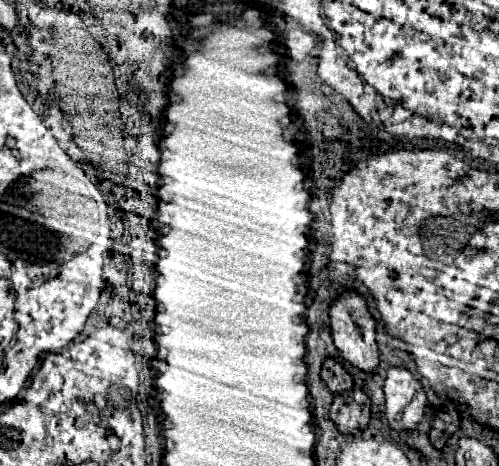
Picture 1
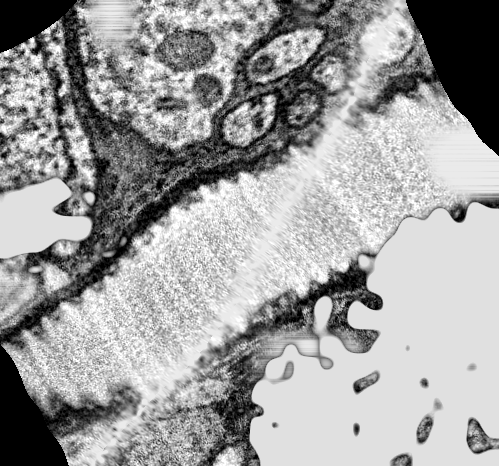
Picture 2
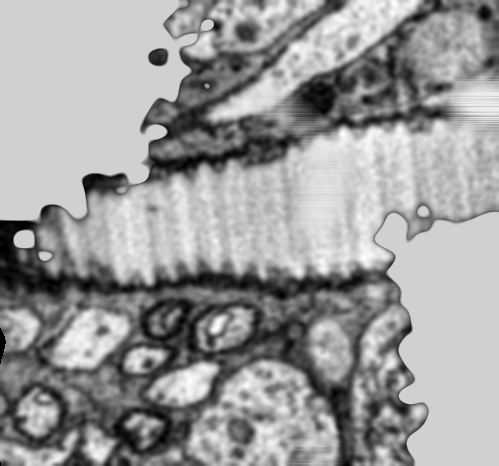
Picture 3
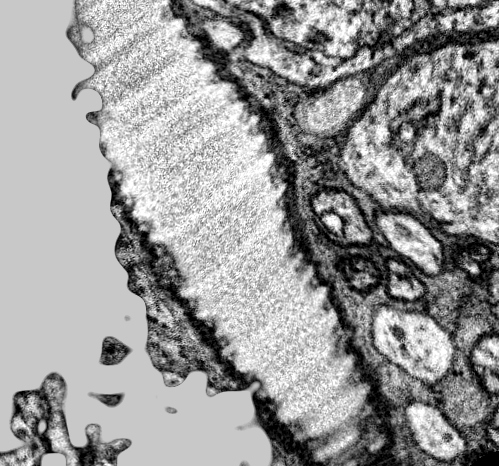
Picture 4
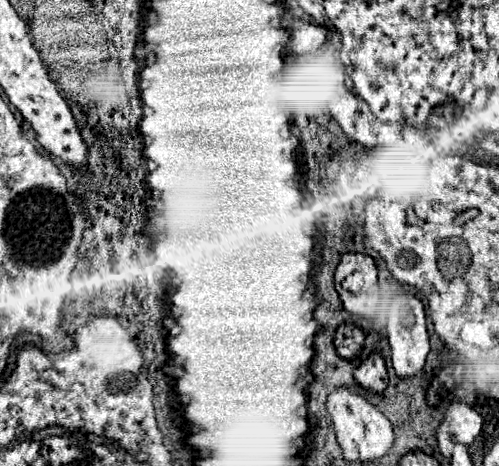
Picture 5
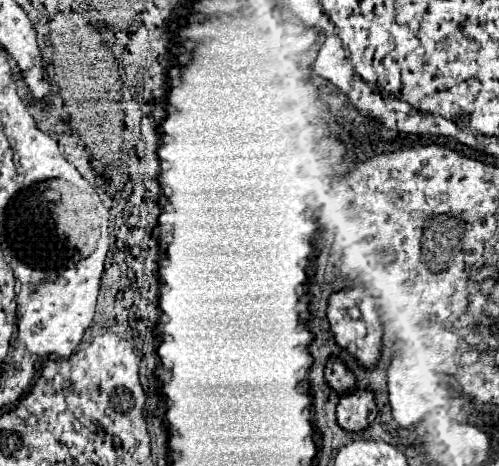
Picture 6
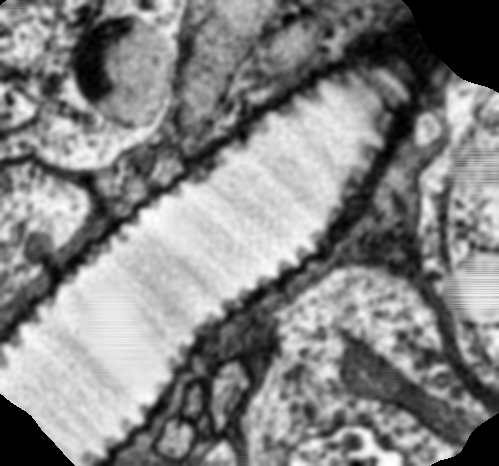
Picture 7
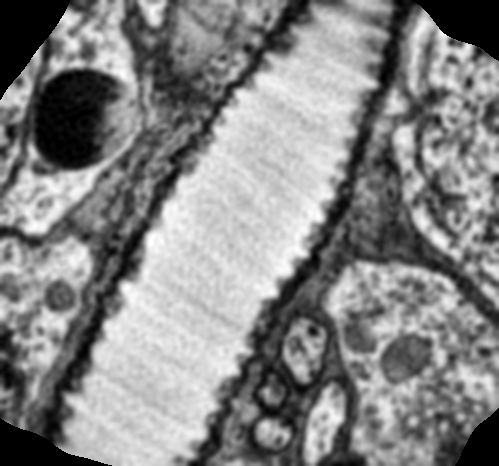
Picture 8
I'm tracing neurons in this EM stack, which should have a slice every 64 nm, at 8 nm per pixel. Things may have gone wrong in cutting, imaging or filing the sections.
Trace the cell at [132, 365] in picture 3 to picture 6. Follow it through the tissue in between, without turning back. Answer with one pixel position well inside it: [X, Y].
[357, 410]

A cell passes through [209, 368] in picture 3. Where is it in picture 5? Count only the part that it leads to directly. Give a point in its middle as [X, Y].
[406, 322]

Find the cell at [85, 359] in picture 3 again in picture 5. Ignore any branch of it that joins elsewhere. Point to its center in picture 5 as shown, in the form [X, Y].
[364, 433]

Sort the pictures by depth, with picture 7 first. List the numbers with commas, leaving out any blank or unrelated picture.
7, 1, 6, 8, 2, 5, 4, 3

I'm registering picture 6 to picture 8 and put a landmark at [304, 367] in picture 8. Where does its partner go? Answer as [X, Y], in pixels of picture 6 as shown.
[359, 329]

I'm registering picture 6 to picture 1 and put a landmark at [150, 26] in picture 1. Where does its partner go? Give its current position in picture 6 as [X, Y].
[153, 34]

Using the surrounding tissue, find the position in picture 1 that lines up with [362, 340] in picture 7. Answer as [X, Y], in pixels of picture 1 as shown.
[408, 214]

